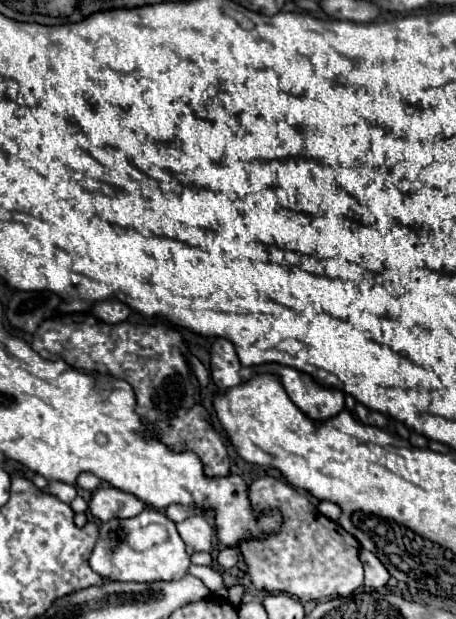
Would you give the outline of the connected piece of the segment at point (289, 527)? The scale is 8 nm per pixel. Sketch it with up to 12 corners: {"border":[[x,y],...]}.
{"border":[[251,482],[279,534],[239,544],[255,588],[301,602],[363,586],[357,540],[291,484]]}

